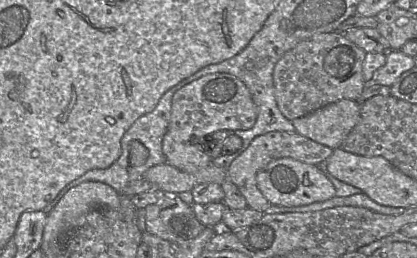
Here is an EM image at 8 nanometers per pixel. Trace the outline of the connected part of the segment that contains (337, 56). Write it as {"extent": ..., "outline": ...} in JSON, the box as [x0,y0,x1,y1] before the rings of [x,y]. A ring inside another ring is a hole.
{"extent":[274,32,366,121],"outline":[[[338,32],[320,33],[299,42],[286,52],[274,67],[274,95],[280,112],[293,121],[339,100],[357,100],[366,86],[363,78],[365,56],[363,49]]]}

